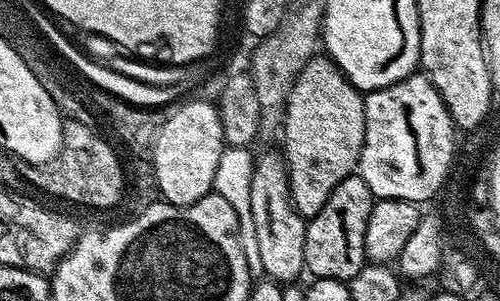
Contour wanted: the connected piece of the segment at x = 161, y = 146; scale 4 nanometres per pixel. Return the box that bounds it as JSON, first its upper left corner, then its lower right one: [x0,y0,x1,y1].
[150,100,224,208]

